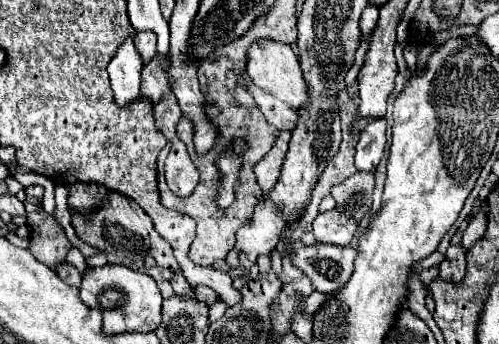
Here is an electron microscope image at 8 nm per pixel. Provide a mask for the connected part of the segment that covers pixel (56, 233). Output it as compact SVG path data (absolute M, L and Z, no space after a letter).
M45 211L29 215L27 225L31 229L31 247L29 251L49 265L51 269L57 267L71 249L71 241L65 235L65 229L59 225L55 215L49 215Z

